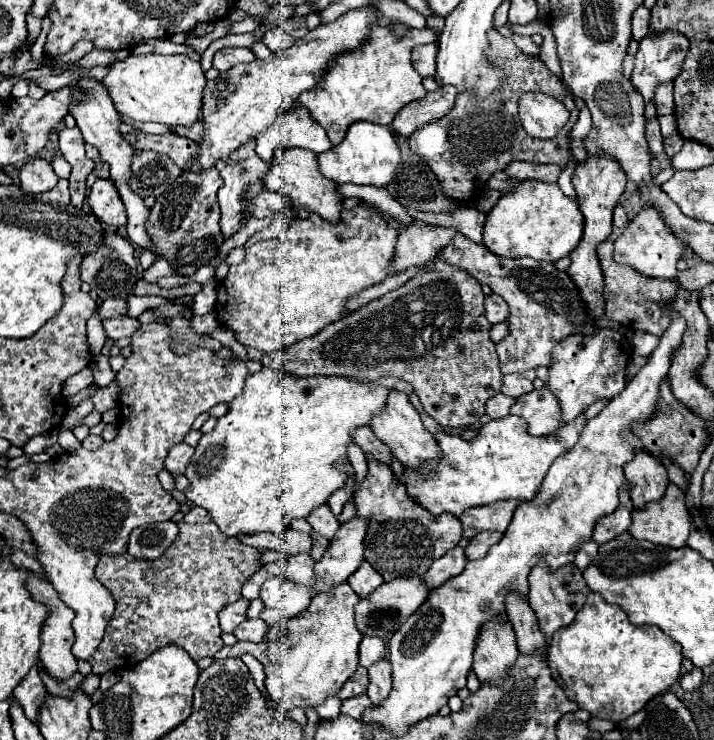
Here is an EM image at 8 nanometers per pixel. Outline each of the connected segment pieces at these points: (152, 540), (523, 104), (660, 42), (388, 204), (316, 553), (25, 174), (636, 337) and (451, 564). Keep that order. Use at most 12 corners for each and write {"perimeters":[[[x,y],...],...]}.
{"perimeters":[[[171,520],[139,526],[129,554],[155,560],[177,540]],[[541,92],[519,100],[519,120],[533,138],[555,137],[570,112]],[[651,32],[639,40],[635,90],[655,100],[659,84],[679,76],[687,38]],[[339,186],[341,196],[357,196],[385,214],[413,222],[409,212],[387,192],[373,186]],[[313,536],[311,556],[313,560],[321,560],[329,548],[329,540]],[[37,156],[21,172],[23,192],[55,188],[59,176],[49,160]],[[631,332],[635,354],[649,356],[659,338],[645,332]],[[455,546],[423,574],[437,588],[463,572],[465,548]]]}

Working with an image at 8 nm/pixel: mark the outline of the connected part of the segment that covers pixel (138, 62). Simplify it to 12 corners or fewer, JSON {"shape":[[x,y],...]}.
{"shape":[[127,56],[103,78],[137,122],[201,120],[201,62]]}

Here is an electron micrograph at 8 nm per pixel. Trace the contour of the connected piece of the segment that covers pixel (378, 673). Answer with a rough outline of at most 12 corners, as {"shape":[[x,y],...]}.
{"shape":[[391,664],[371,666],[367,696],[377,706],[391,692]]}

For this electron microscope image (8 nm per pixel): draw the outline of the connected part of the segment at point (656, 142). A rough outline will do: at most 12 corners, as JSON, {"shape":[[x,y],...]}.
{"shape":[[657,120],[647,122],[645,134],[653,156],[665,156]]}

